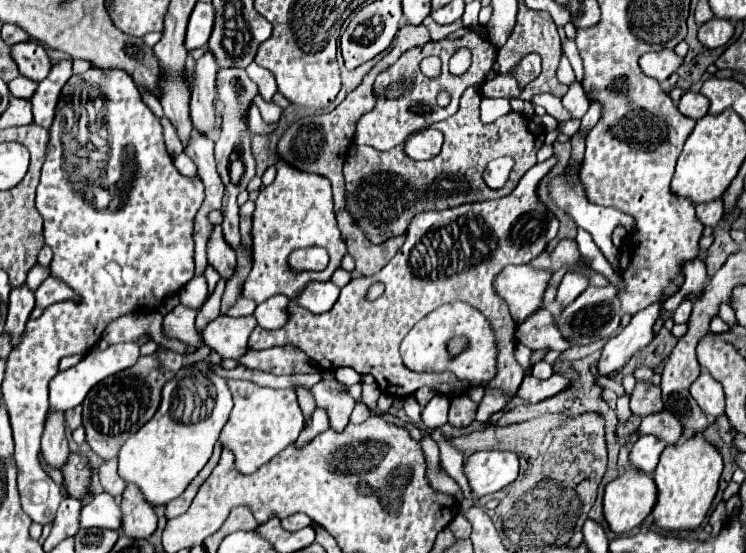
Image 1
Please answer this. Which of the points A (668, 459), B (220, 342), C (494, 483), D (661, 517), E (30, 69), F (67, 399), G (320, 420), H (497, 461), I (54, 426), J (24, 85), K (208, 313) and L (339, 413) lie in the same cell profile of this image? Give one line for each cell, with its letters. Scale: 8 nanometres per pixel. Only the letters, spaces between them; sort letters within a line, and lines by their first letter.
A D
B
C H
E
F
G
I
J
K
L

